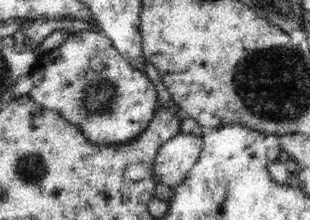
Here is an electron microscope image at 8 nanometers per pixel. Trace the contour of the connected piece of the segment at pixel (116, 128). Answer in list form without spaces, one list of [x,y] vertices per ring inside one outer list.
[[[102,31],[72,33],[59,47],[37,57],[30,75],[33,87],[27,95],[31,101],[58,112],[70,125],[78,126],[84,138],[99,146],[124,146],[134,141],[148,127],[158,103],[158,92],[148,75],[128,64]]]

